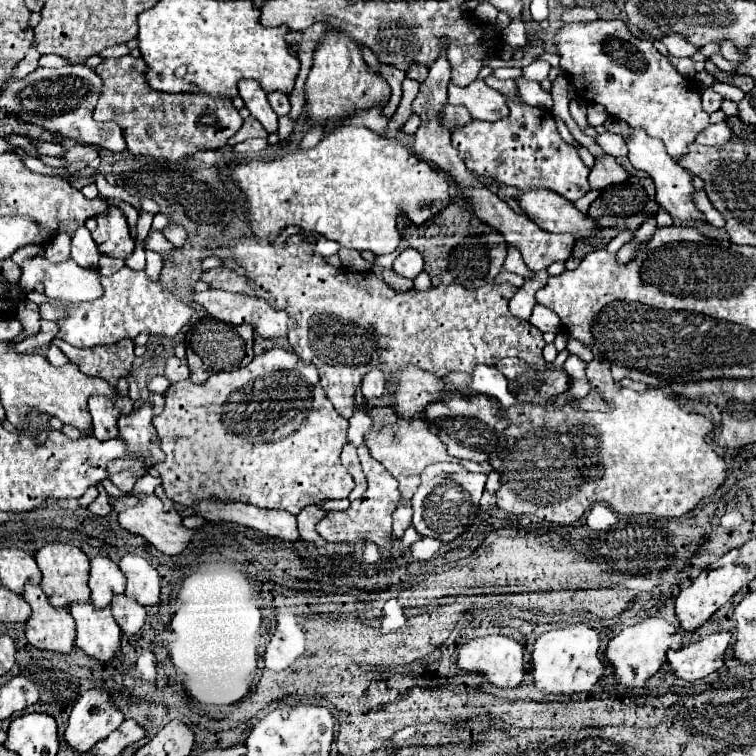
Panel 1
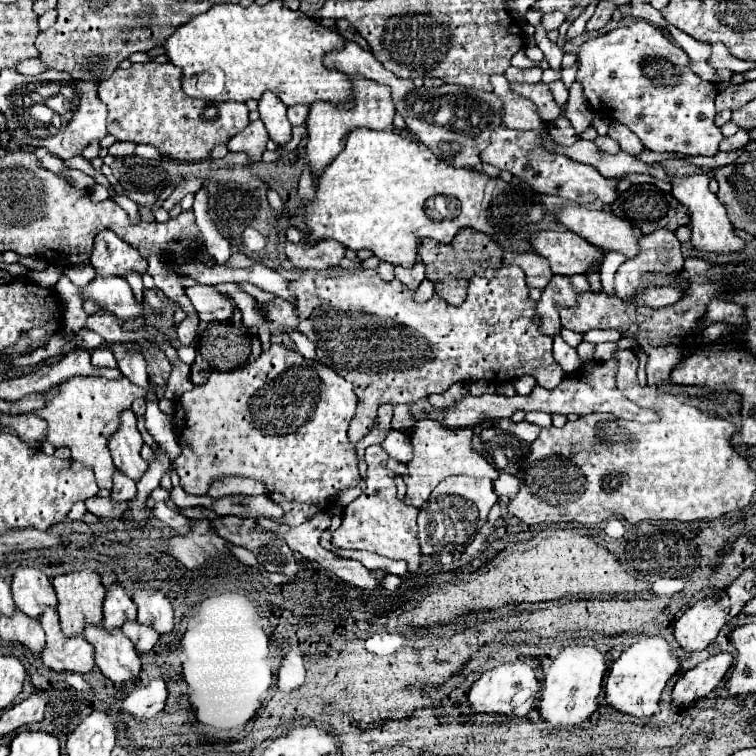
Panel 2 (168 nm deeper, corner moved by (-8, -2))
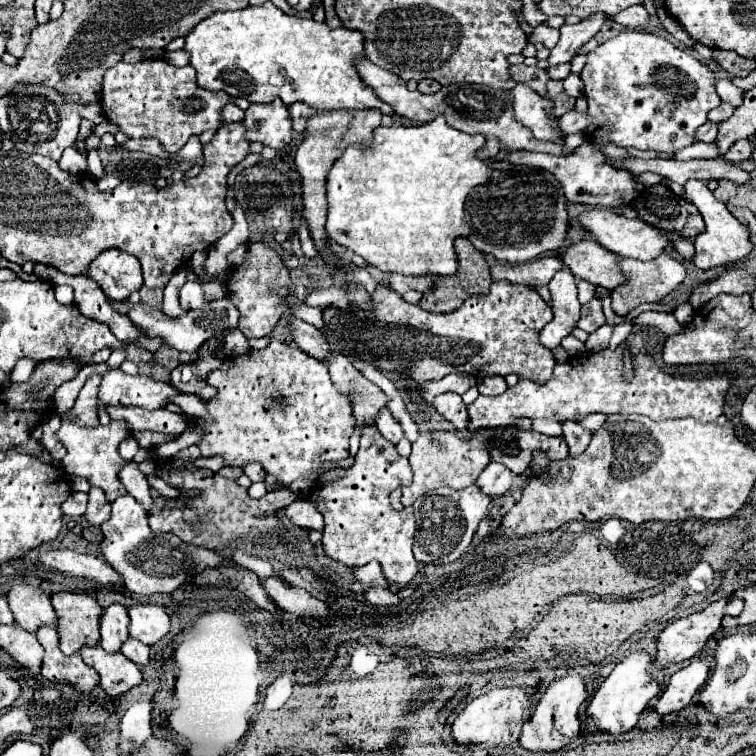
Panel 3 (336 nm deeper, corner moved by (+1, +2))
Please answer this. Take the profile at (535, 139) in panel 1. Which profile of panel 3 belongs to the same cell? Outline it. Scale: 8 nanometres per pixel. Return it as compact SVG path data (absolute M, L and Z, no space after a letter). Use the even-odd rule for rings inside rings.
M583 141L583 145L579 145L579 149L569 157L559 157L559 165L553 169L553 175L561 183L567 201L591 207L623 207L637 199L637 193L645 189L645 185L639 183L633 173L613 167L611 159L595 149L591 141Z

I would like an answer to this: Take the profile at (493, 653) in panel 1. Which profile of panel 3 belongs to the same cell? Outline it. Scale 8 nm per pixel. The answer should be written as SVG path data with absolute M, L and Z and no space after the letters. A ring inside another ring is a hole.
M495 687L485 697L473 699L453 723L453 743L455 745L479 745L493 749L497 745L509 745L519 739L521 727L529 721L531 701L521 687Z

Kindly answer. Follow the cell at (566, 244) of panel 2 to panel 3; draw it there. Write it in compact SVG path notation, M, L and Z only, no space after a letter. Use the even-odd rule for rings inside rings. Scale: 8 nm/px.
M591 239L567 247L563 263L571 269L575 279L585 279L609 291L621 287L627 281L619 271L619 257Z

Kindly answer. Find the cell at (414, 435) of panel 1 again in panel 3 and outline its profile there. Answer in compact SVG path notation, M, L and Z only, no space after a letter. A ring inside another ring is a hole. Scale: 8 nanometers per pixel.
M481 429L474 433L473 439L463 441L451 431L425 431L419 435L417 443L413 445L409 463L413 467L413 483L409 487L403 487L403 499L401 503L405 507L413 505L417 497L425 495L427 491L433 491L441 485L449 485L455 489L465 489L465 485L475 483L477 475L485 469L485 465L491 461L489 457L489 442L497 439L494 429Z

